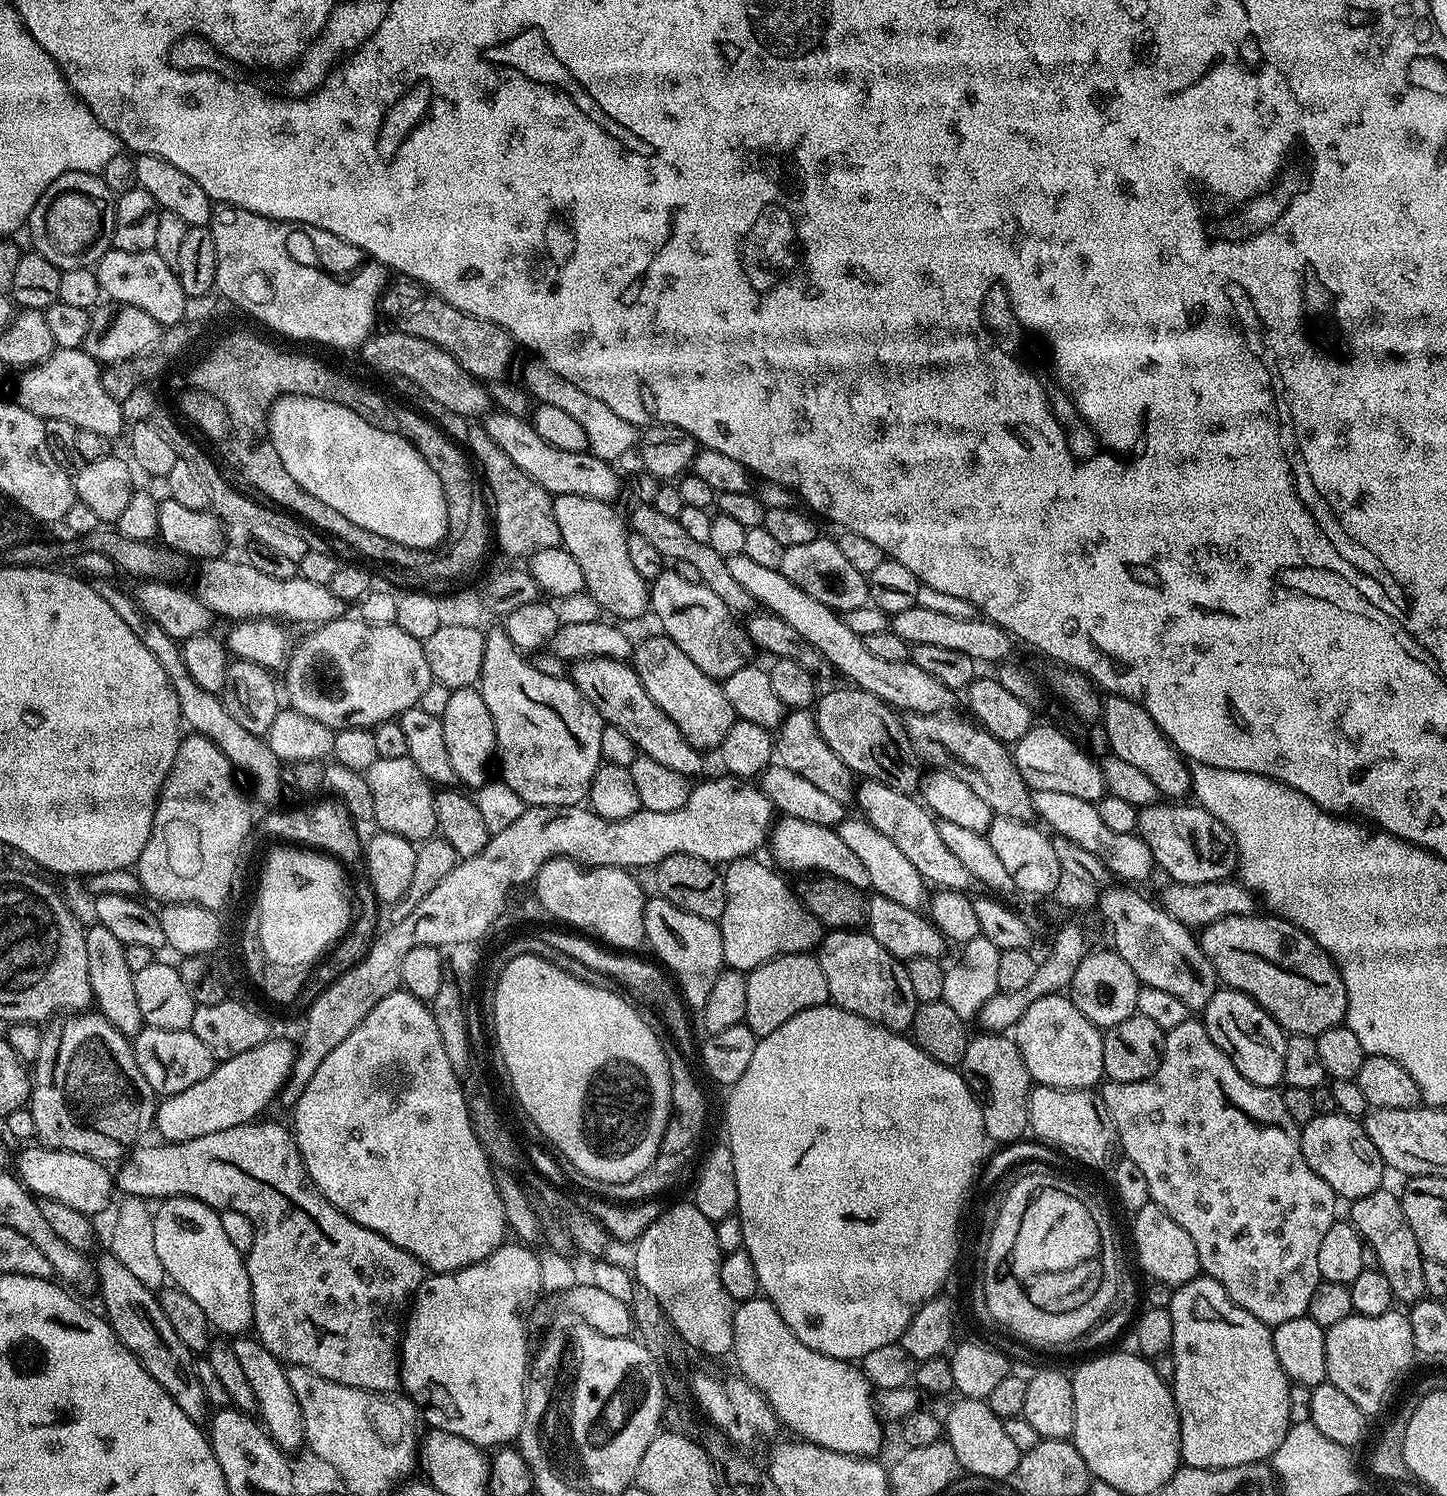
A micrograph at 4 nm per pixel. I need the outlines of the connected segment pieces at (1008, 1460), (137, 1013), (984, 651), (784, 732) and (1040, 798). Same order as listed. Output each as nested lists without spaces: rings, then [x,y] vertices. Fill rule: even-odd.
[[[967,1398],[957,1399],[957,1404],[949,1410],[948,1416],[943,1417],[946,1442],[954,1450],[954,1458],[961,1469],[964,1468],[972,1476],[985,1476],[988,1480],[1004,1480],[1015,1473],[1021,1453],[1014,1441],[1006,1435],[1006,1426],[1003,1420],[999,1420],[990,1410],[987,1400],[969,1400]]]
[[[92,926],[85,931],[86,962],[90,974],[92,999],[101,1016],[105,1016],[119,1032],[129,1038],[135,1038],[145,1027],[142,1010],[138,1010],[138,998],[134,998],[134,982],[130,966],[126,966],[124,945],[110,930]]]
[[[916,603],[910,610],[891,613],[890,630],[898,634],[908,645],[921,644],[922,646],[943,646],[946,650],[958,650],[977,662],[983,660],[1003,661],[1008,651],[1014,645],[1013,637],[1003,628],[983,618],[967,620],[953,618],[951,614],[942,614],[939,610],[926,610]]]
[[[797,708],[785,715],[784,721],[774,736],[775,763],[786,766],[786,770],[794,770],[794,774],[802,774],[806,782],[818,786],[829,798],[834,798],[839,804],[851,805],[854,800],[854,773],[830,750],[826,738],[816,725],[816,717],[807,708]]]
[[[1055,790],[1032,792],[1032,801],[1037,817],[1041,821],[1044,819],[1053,833],[1070,838],[1070,842],[1078,842],[1078,846],[1090,850],[1090,854],[1097,856],[1117,881],[1136,882],[1134,880],[1144,880],[1154,872],[1150,846],[1146,846],[1146,842],[1136,832],[1118,834],[1107,828],[1102,818],[1098,818],[1093,801],[1074,798],[1074,794],[1058,794]]]

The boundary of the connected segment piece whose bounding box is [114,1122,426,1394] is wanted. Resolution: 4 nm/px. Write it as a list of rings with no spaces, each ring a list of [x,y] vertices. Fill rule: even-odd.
[[[253,1122],[234,1126],[232,1129],[218,1130],[217,1133],[205,1134],[193,1140],[178,1141],[176,1143],[159,1142],[160,1144],[148,1144],[145,1148],[137,1147],[136,1156],[129,1155],[123,1161],[124,1165],[114,1176],[114,1184],[121,1188],[124,1196],[143,1196],[145,1198],[167,1198],[170,1196],[189,1196],[206,1206],[215,1208],[220,1212],[226,1210],[238,1210],[238,1214],[246,1214],[254,1226],[254,1246],[246,1253],[248,1265],[248,1277],[252,1287],[252,1323],[254,1336],[270,1350],[285,1365],[305,1368],[314,1374],[318,1374],[327,1380],[338,1382],[342,1386],[361,1388],[367,1392],[395,1393],[401,1387],[400,1383],[400,1342],[402,1339],[402,1321],[406,1316],[406,1309],[411,1305],[412,1297],[416,1295],[418,1286],[423,1282],[426,1269],[424,1263],[414,1254],[394,1246],[382,1234],[354,1222],[342,1210],[338,1210],[329,1200],[318,1191],[308,1176],[306,1166],[300,1157],[300,1151],[296,1145],[296,1137],[287,1127],[280,1124],[260,1124]]]

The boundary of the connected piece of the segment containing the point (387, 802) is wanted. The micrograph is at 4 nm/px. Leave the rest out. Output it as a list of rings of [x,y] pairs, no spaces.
[[[380,758],[367,770],[370,794],[374,794],[374,824],[381,832],[398,834],[413,842],[423,842],[437,835],[436,792],[431,780],[414,766],[411,758]]]

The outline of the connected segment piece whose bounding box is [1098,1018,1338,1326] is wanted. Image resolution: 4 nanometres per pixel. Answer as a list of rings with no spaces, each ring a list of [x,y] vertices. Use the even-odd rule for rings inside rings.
[[[1190,1018],[1174,1026],[1174,1030],[1164,1033],[1164,1053],[1155,1074],[1138,1082],[1108,1080],[1099,1085],[1098,1094],[1116,1128],[1118,1148],[1123,1159],[1135,1162],[1142,1169],[1142,1174],[1150,1186],[1151,1203],[1166,1210],[1166,1214],[1170,1214],[1170,1218],[1174,1218],[1174,1222],[1178,1222],[1178,1226],[1182,1226],[1182,1230],[1190,1234],[1194,1241],[1194,1250],[1198,1250],[1201,1273],[1218,1282],[1222,1290],[1230,1294],[1232,1301],[1242,1306],[1242,1310],[1254,1314],[1254,1318],[1258,1318],[1263,1324],[1275,1326],[1290,1322],[1290,1318],[1305,1315],[1310,1306],[1310,1298],[1314,1298],[1314,1290],[1322,1283],[1318,1270],[1318,1249],[1326,1230],[1330,1230],[1330,1226],[1338,1219],[1338,1197],[1334,1190],[1330,1190],[1330,1186],[1326,1186],[1326,1182],[1322,1182],[1322,1178],[1318,1178],[1318,1174],[1314,1174],[1314,1170],[1310,1170],[1300,1145],[1301,1125],[1296,1124],[1290,1114],[1286,1114],[1286,1106],[1282,1103],[1280,1092],[1276,1088],[1258,1086],[1242,1078],[1234,1062],[1230,1062],[1230,1058],[1226,1058],[1226,1054],[1222,1054],[1222,1050],[1214,1046],[1210,1034],[1204,1028],[1203,1019]]]

